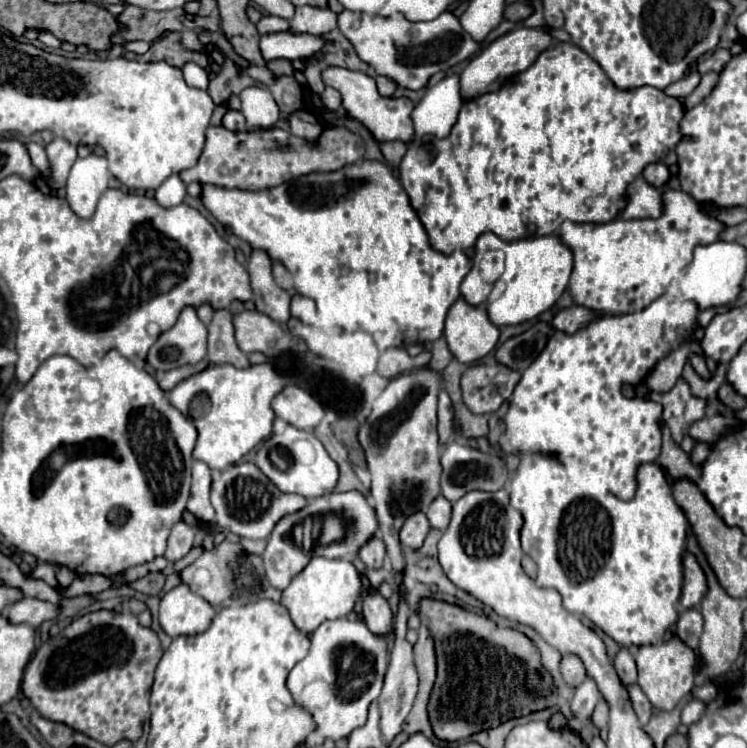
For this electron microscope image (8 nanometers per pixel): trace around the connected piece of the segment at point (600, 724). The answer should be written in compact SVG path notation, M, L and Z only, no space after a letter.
M599 700L599 704L595 706L595 712L593 712L591 720L593 720L593 726L595 726L595 728L599 728L599 730L607 728L607 720L609 720L609 708L607 708L607 704L605 704L603 700Z

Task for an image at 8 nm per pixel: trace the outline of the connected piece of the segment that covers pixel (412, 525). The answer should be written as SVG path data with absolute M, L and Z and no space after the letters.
M413 514L411 518L407 518L407 522L403 524L403 530L401 530L401 546L407 550L407 552L413 552L413 550L419 550L427 538L431 530L431 524L427 520L425 514Z

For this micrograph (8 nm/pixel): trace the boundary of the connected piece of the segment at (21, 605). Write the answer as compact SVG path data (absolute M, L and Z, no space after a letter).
M25 596L15 606L11 606L9 612L5 612L5 614L15 624L29 624L29 626L37 628L45 620L55 620L61 614L61 606Z

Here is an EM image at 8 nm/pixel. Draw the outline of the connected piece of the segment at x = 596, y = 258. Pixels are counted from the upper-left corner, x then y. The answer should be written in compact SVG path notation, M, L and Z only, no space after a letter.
M665 190L665 210L661 218L623 220L607 224L563 222L559 234L575 254L575 266L569 282L573 302L599 314L625 314L641 310L665 292L665 286L691 264L693 248L699 242L713 242L727 226L709 218L701 206L687 194Z

